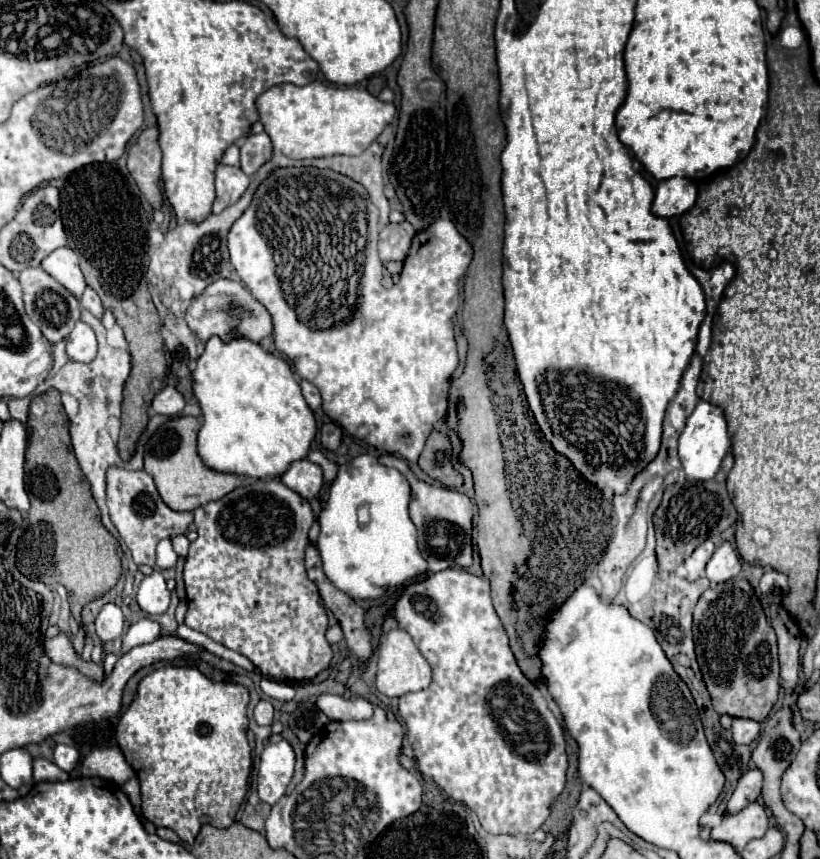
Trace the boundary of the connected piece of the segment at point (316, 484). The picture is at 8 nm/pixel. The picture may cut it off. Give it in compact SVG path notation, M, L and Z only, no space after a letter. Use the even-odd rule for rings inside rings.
M302 459L290 465L290 469L280 477L280 481L292 491L296 491L302 499L310 501L316 499L322 491L322 469L308 459Z

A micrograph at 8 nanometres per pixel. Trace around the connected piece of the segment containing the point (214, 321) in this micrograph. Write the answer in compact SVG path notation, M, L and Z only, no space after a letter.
M222 279L208 285L186 311L186 323L198 337L198 341L206 343L210 337L220 337L224 343L232 339L250 339L254 343L262 343L264 337L272 335L272 317L268 309L238 281Z

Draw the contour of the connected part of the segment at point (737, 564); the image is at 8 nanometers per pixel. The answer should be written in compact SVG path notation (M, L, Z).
M726 541L714 551L712 559L708 561L706 577L710 583L724 583L724 581L736 577L740 573L740 567L742 567L740 555L736 553L734 545Z

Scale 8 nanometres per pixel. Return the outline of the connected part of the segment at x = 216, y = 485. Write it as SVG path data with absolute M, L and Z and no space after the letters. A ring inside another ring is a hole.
M176 417L158 427L144 451L144 471L152 475L162 501L174 511L194 511L210 501L218 501L240 485L238 475L208 469L196 453L196 435L200 423L196 417Z

